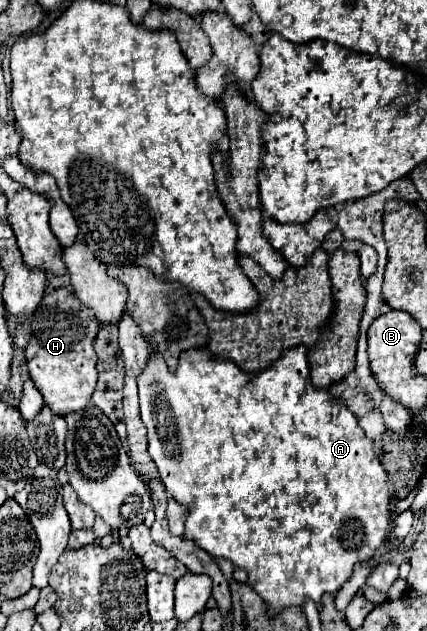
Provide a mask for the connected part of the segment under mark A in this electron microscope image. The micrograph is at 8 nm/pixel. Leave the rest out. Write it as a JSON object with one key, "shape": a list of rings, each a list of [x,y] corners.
{"shape":[[[303,345],[293,347],[291,351],[283,353],[275,365],[263,369],[263,373],[243,373],[233,361],[219,361],[211,357],[207,347],[195,347],[187,353],[181,353],[175,371],[169,371],[163,353],[151,351],[145,369],[137,377],[139,385],[139,403],[141,403],[141,419],[147,427],[149,439],[149,455],[155,461],[161,481],[167,493],[179,501],[181,505],[189,507],[189,517],[185,521],[185,537],[193,539],[201,549],[209,555],[225,557],[233,561],[237,567],[243,567],[249,573],[249,585],[265,599],[269,605],[269,613],[279,613],[285,607],[301,607],[303,601],[309,597],[313,601],[321,601],[325,593],[337,593],[341,585],[351,577],[353,565],[371,559],[381,547],[389,533],[389,485],[387,473],[381,461],[375,455],[373,441],[365,437],[363,429],[357,423],[357,417],[349,411],[349,407],[333,397],[329,389],[317,389],[309,377],[309,363],[307,363],[307,349]]]}

